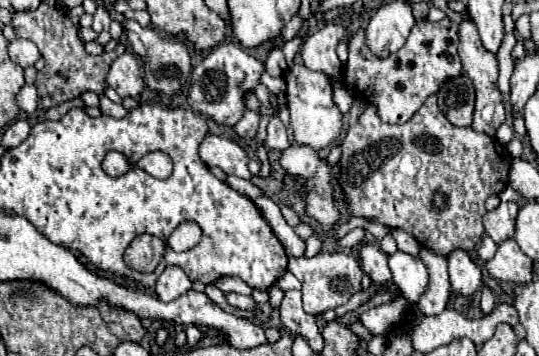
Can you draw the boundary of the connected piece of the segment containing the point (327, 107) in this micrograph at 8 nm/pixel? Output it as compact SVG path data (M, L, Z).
M293 65L285 71L287 81L287 97L289 97L289 113L291 113L291 129L293 137L299 145L313 147L315 151L331 145L341 133L341 111L333 103L333 85L327 75L307 69L305 65Z

